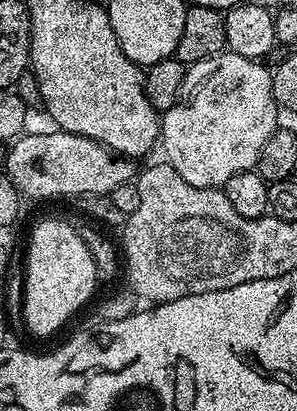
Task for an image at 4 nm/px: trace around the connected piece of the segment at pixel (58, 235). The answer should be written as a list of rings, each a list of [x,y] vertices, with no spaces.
[[[44,218],[32,230],[28,238],[28,267],[24,270],[24,322],[32,334],[48,338],[55,330],[60,330],[88,301],[98,287],[94,256],[82,240],[79,229],[68,222],[56,218]]]

